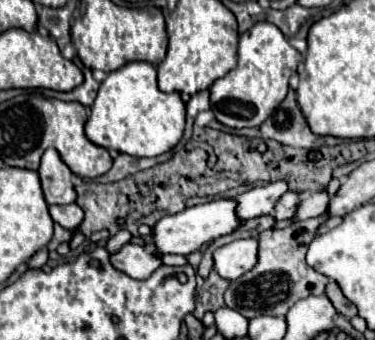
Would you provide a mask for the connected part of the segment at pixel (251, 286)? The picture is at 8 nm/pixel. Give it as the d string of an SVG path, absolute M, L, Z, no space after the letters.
M322 214L316 218L300 220L288 228L282 230L266 230L260 234L260 250L258 250L258 264L240 276L238 280L230 282L224 300L226 306L232 310L238 310L246 318L256 318L262 314L268 316L286 316L288 310L298 302L308 298L310 294L320 296L326 292L328 278L310 266L306 266L306 250L310 242L316 238L318 226L322 226L330 214Z

